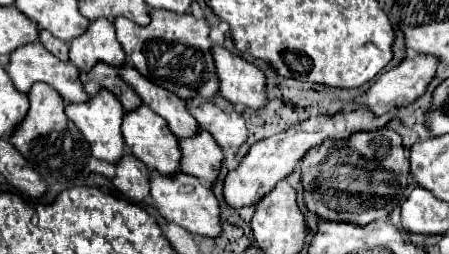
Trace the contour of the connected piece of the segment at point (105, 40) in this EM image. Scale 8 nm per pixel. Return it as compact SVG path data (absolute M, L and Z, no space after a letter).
M96 19L90 23L86 35L70 43L70 61L84 73L96 63L124 67L126 55L114 35L114 23L108 19Z

